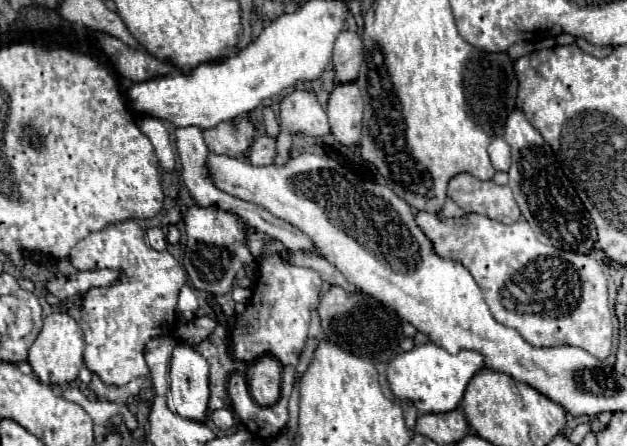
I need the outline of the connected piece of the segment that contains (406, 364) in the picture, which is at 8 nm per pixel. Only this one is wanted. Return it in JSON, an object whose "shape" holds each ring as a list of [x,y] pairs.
{"shape":[[[433,342],[415,346],[409,352],[397,354],[387,366],[389,390],[397,400],[413,402],[419,412],[451,412],[459,406],[467,382],[483,368],[483,356],[475,350],[449,354]]]}

